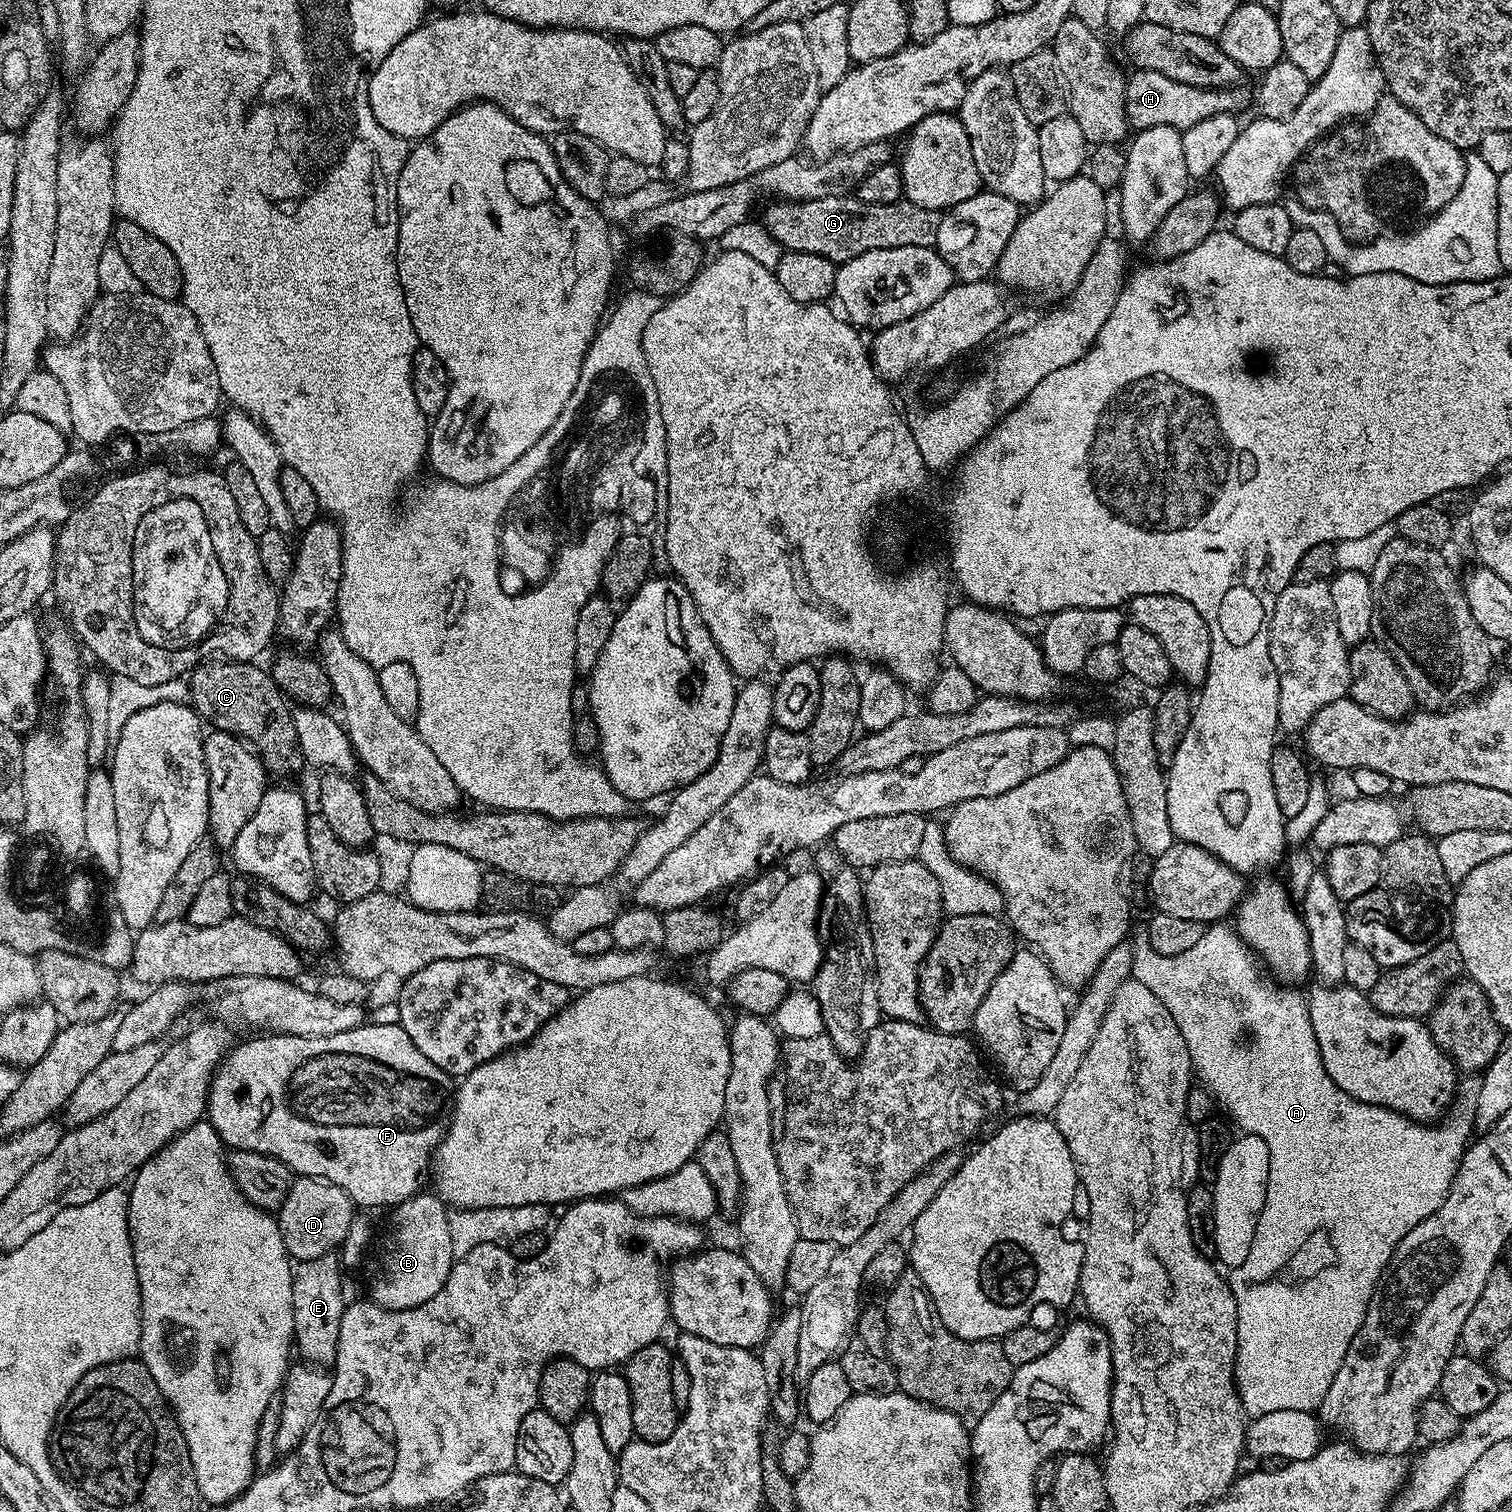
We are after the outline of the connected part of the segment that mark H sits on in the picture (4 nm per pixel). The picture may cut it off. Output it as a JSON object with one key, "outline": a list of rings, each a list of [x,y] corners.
{"outline":[[[1136,70],[1127,77],[1124,86],[1124,101],[1129,125],[1133,129],[1153,128],[1154,126],[1170,126],[1185,129],[1194,126],[1194,122],[1202,122],[1202,118],[1210,118],[1223,112],[1235,113],[1236,96],[1234,91],[1225,88],[1199,88],[1188,86],[1186,82],[1174,82],[1174,78],[1166,78],[1166,74],[1158,74],[1154,70]]]}

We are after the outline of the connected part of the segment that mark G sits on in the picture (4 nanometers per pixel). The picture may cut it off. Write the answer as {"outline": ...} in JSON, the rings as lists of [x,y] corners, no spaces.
{"outline":[[[855,195],[830,196],[802,202],[772,202],[764,212],[762,223],[768,233],[789,252],[822,254],[822,258],[839,266],[863,252],[898,246],[935,245],[940,212],[914,206],[901,198],[892,204],[867,204]]]}

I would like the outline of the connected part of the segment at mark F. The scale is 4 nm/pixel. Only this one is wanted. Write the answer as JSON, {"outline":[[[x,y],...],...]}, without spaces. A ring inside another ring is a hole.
{"outline":[[[365,1022],[359,1028],[346,1030],[342,1034],[330,1034],[329,1036],[290,1036],[287,1034],[260,1034],[257,1040],[248,1040],[231,1049],[223,1057],[222,1063],[215,1069],[212,1077],[212,1085],[208,1088],[208,1107],[206,1109],[207,1123],[217,1132],[221,1140],[229,1149],[242,1152],[257,1152],[263,1156],[269,1156],[275,1160],[281,1160],[288,1167],[289,1173],[296,1176],[315,1176],[317,1180],[328,1180],[334,1186],[338,1186],[350,1197],[353,1205],[364,1208],[384,1208],[400,1204],[403,1200],[421,1191],[420,1171],[425,1171],[426,1164],[419,1158],[423,1152],[431,1153],[437,1147],[441,1139],[441,1129],[431,1128],[436,1115],[444,1108],[444,1095],[449,1095],[450,1077],[414,1042],[410,1042],[410,1034],[399,1024],[394,1026],[378,1026],[371,1022]]]}

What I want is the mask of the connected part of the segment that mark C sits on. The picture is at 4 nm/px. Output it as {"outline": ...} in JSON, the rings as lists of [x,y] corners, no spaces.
{"outline":[[[221,659],[219,662],[205,662],[190,673],[192,684],[196,687],[194,707],[205,721],[212,723],[213,729],[230,732],[247,742],[258,753],[269,777],[292,776],[299,768],[305,767],[304,755],[298,746],[298,730],[294,730],[293,709],[288,708],[289,701],[281,692],[271,671],[259,668],[256,662],[237,662]]]}

